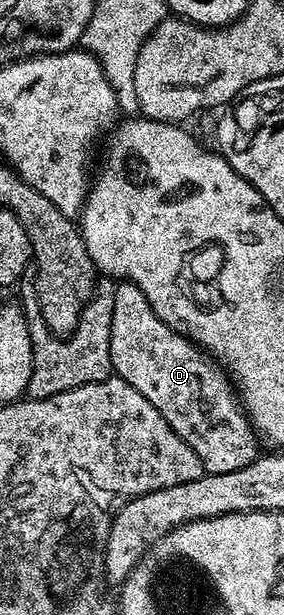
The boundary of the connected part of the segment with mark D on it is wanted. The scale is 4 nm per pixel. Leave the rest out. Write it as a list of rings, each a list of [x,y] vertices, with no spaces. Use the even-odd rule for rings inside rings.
[[[122,281],[115,286],[110,336],[112,337],[113,374],[117,376],[117,378],[128,381],[128,385],[132,385],[132,389],[136,389],[136,393],[144,393],[144,397],[148,397],[148,401],[152,401],[152,405],[156,405],[156,409],[160,409],[164,421],[168,421],[168,425],[172,425],[174,432],[192,448],[196,453],[196,457],[200,457],[202,470],[205,474],[215,475],[216,473],[233,473],[235,469],[244,469],[244,465],[252,465],[252,461],[258,459],[260,454],[258,433],[254,430],[254,424],[250,422],[250,416],[246,414],[225,370],[219,367],[218,364],[198,346],[198,344],[192,342],[191,339],[187,339],[186,336],[181,335],[176,329],[172,329],[168,326],[167,323],[157,315],[148,301],[148,297],[144,295],[142,290],[138,288],[135,283]]]

